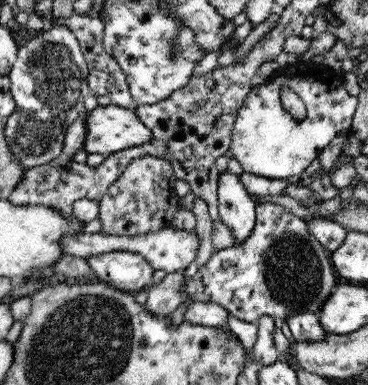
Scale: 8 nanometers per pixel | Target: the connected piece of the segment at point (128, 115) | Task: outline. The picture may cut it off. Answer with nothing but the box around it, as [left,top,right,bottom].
[84,105,154,156]

